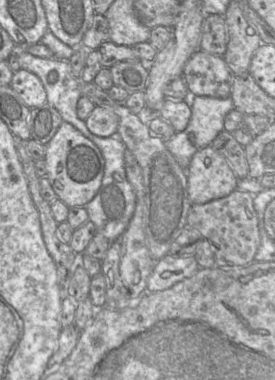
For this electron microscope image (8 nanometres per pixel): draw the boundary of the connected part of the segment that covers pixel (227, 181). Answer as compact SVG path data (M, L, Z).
M211 145L194 154L187 178L192 205L228 196L238 188L239 181L226 158Z

